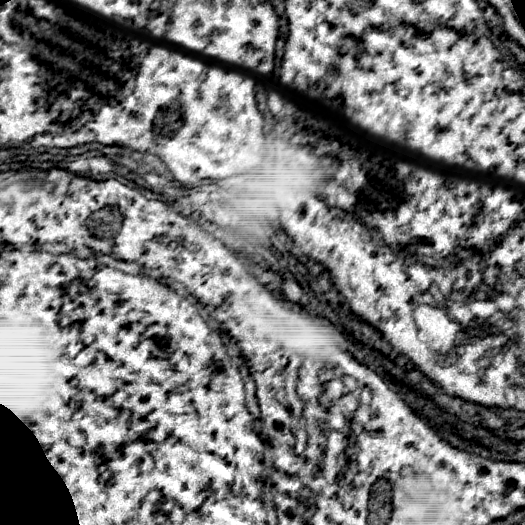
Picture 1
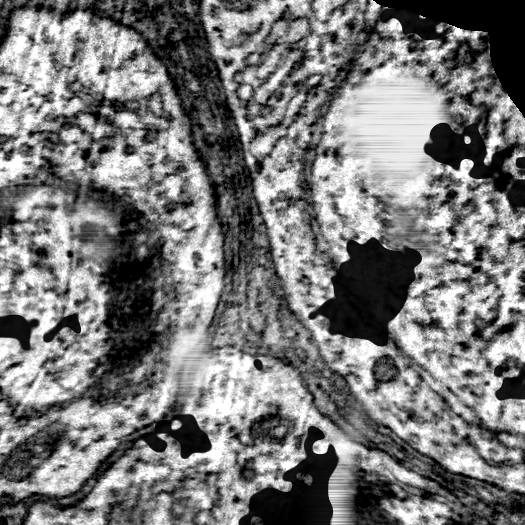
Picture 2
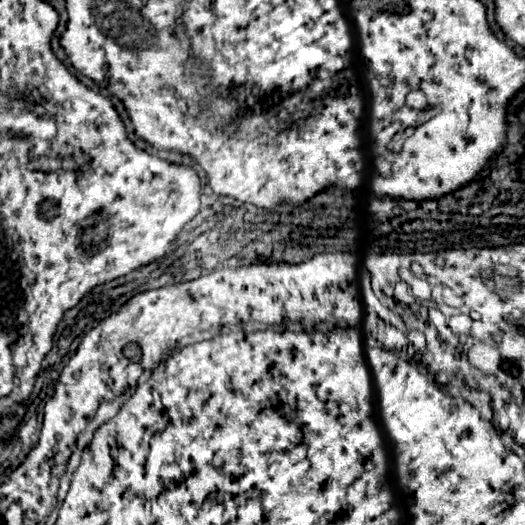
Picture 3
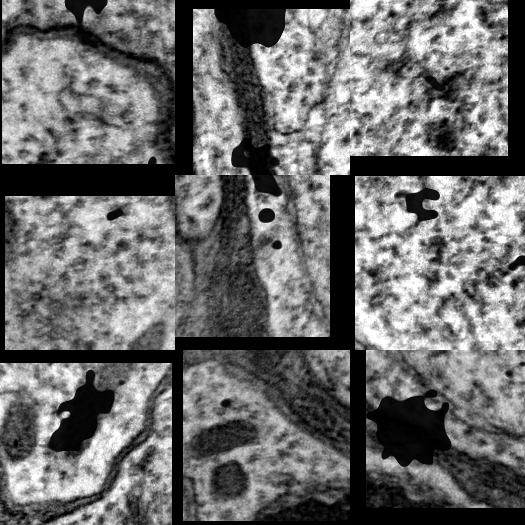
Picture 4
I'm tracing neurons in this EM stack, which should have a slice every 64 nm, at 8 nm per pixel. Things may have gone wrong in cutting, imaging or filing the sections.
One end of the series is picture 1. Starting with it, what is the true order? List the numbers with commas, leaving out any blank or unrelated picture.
1, 2, 3, 4

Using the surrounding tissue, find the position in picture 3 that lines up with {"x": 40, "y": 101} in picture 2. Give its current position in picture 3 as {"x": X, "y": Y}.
{"x": 439, "y": 72}

